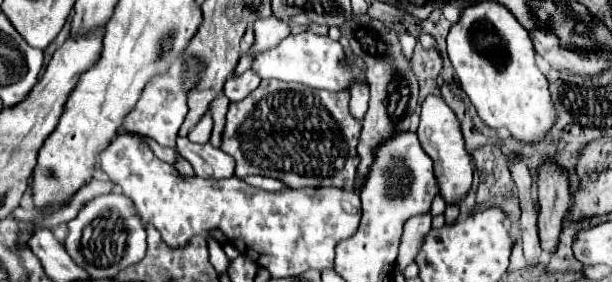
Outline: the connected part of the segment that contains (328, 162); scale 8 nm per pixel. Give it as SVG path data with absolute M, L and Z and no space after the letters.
M262 80L260 86L240 102L230 102L226 114L226 126L222 132L222 150L236 160L236 176L246 178L252 174L282 180L288 188L354 188L358 166L358 134L362 124L348 112L350 94L330 94L324 90L310 90L292 82Z

